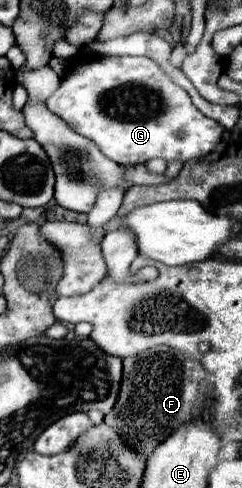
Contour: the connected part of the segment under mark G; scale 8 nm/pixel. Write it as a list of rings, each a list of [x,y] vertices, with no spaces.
[[[87,57],[61,79],[57,91],[47,99],[47,107],[51,113],[59,115],[75,131],[79,131],[79,135],[95,141],[109,159],[121,165],[147,163],[153,157],[163,157],[167,163],[175,159],[199,159],[209,155],[225,133],[225,127],[209,117],[203,117],[191,103],[187,91],[175,85],[159,63],[149,57]]]

